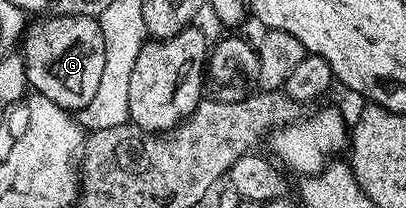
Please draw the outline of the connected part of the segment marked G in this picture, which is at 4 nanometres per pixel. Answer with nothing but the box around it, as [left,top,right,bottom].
[21,16,105,111]

